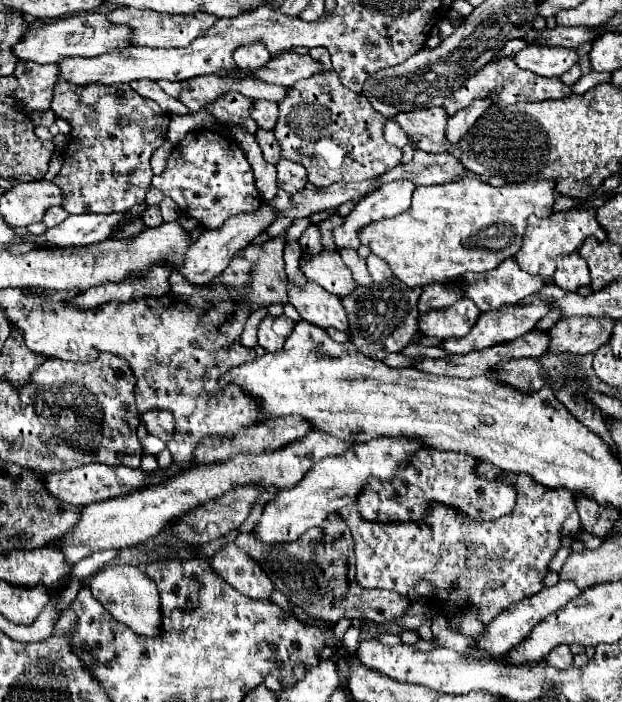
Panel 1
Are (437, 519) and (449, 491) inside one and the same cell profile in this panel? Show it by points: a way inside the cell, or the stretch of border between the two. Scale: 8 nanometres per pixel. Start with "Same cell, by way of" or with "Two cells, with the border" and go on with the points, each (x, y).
Two cells, with the border (383, 522), (420, 523), (426, 515), (429, 503), (442, 503), (453, 506), (460, 512), (463, 512), (470, 520), (483, 522), (497, 519)

